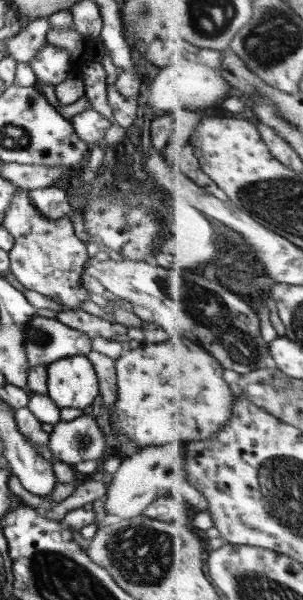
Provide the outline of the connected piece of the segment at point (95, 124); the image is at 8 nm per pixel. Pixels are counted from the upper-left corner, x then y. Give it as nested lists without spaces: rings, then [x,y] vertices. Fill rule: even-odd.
[[[92,108],[76,113],[71,117],[70,122],[74,133],[88,146],[103,143],[104,133],[111,125],[111,121]]]

